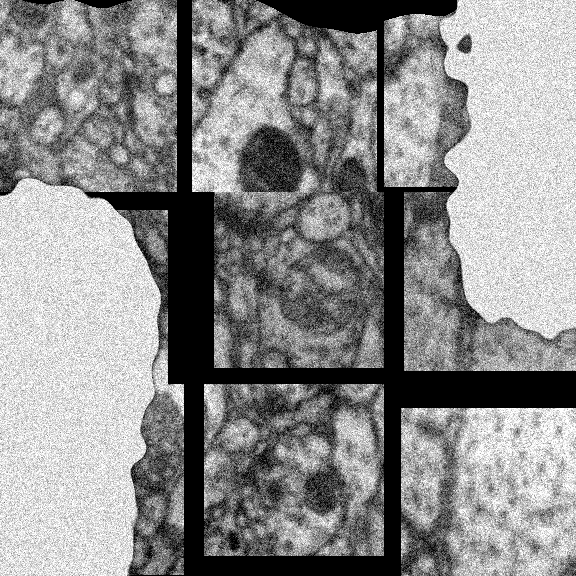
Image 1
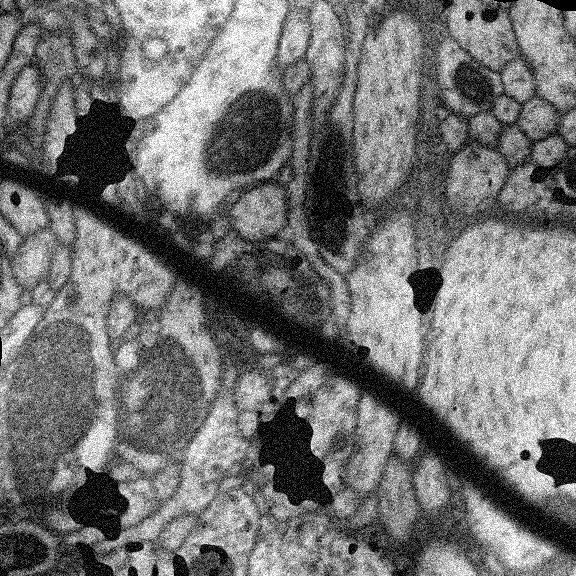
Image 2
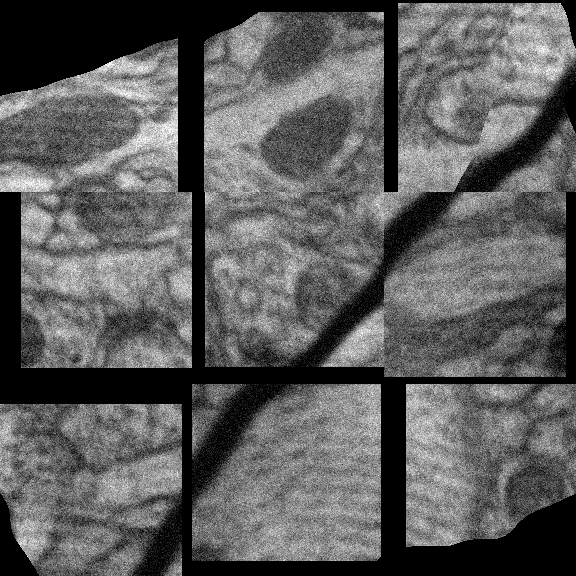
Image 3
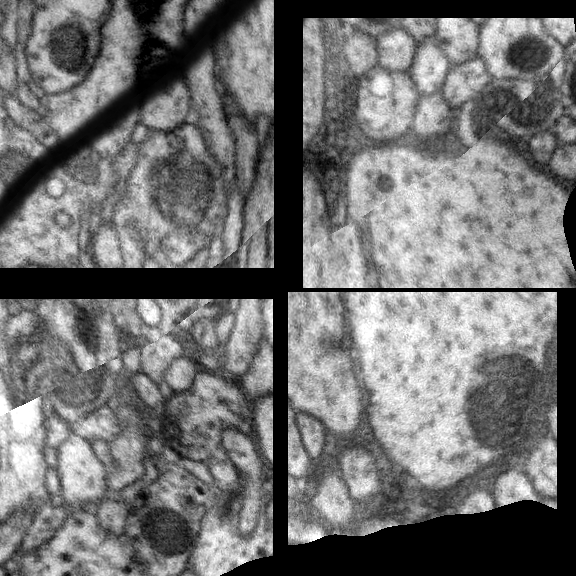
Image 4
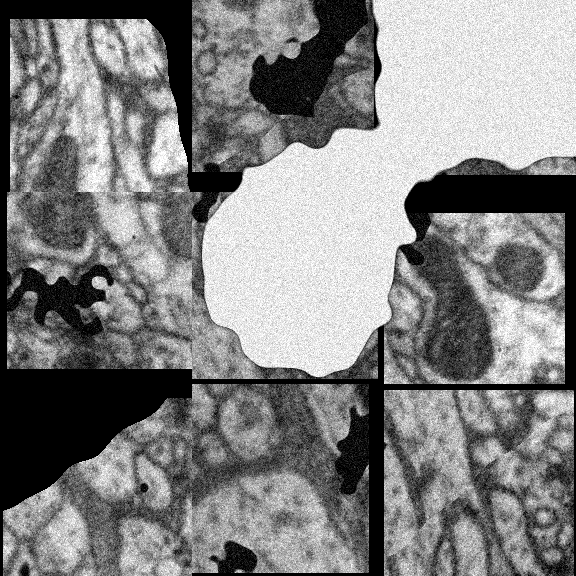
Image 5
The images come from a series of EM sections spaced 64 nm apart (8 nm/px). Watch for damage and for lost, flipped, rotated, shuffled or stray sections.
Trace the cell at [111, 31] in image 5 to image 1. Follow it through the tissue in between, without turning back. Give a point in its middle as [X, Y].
[47, 127]

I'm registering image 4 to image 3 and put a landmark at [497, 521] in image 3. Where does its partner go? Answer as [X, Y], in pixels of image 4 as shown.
[542, 148]

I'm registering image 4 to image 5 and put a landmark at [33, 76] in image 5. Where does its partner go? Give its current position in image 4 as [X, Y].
[22, 83]

